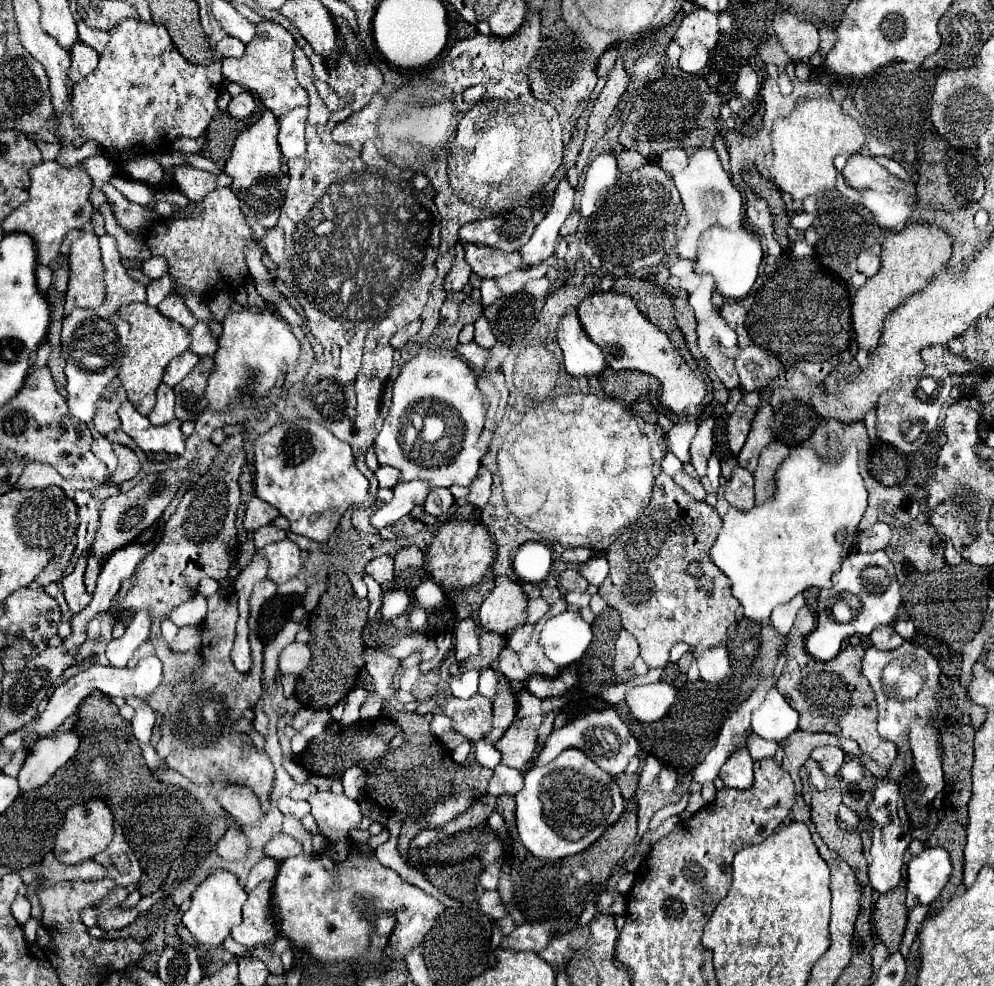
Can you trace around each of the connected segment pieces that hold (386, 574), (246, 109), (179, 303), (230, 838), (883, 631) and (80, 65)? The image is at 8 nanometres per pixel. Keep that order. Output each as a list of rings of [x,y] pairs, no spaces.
[[[378,556],[366,564],[366,574],[370,574],[376,582],[386,582],[394,578],[394,560],[390,556]]]
[[[242,92],[242,94],[238,94],[238,96],[234,96],[230,100],[228,112],[230,112],[230,116],[234,116],[238,120],[244,120],[244,118],[248,118],[254,112],[254,106],[256,104],[254,104],[252,94],[250,92]]]
[[[170,294],[166,296],[160,304],[158,304],[158,310],[166,316],[166,318],[172,318],[176,322],[180,322],[184,328],[192,328],[196,324],[196,318],[192,316],[192,312],[188,310],[188,306],[184,304],[184,298],[182,296],[176,296],[176,294]]]
[[[230,828],[216,844],[216,852],[224,860],[238,860],[246,854],[246,850],[248,850],[248,840],[242,834],[242,830],[236,828]]]
[[[878,626],[870,634],[870,640],[872,640],[872,646],[876,646],[880,650],[894,650],[904,642],[902,636],[898,636],[892,626]]]
[[[82,42],[74,44],[70,56],[72,56],[72,64],[70,64],[70,70],[68,70],[68,78],[74,84],[82,82],[98,66],[98,54],[90,46],[86,46]]]

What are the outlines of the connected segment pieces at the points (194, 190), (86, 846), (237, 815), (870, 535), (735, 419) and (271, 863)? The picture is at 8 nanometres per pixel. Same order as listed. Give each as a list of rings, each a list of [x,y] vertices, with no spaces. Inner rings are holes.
[[[182,164],[182,166],[174,166],[170,170],[172,180],[178,184],[178,190],[190,200],[190,202],[202,202],[204,196],[216,188],[224,188],[232,184],[232,178],[228,174],[220,174],[214,176],[210,172],[198,170],[190,164]]]
[[[90,800],[86,804],[72,806],[66,812],[64,826],[56,834],[54,856],[66,866],[72,866],[72,864],[78,864],[78,862],[84,862],[84,860],[92,860],[98,852],[106,850],[106,846],[110,844],[112,836],[114,836],[112,812],[102,800]]]
[[[236,784],[224,786],[218,790],[216,800],[242,826],[256,824],[264,816],[256,794],[248,786],[236,786]]]
[[[876,522],[872,528],[858,534],[858,550],[860,552],[876,552],[884,550],[890,542],[890,526],[884,522]]]
[[[740,402],[736,406],[736,410],[730,414],[728,418],[728,424],[726,424],[726,438],[728,438],[728,444],[730,444],[730,450],[734,454],[738,454],[746,442],[746,436],[750,432],[750,422],[756,414],[756,408],[750,408],[746,406],[744,402]]]
[[[264,856],[264,858],[250,870],[250,876],[248,876],[246,884],[244,884],[244,890],[250,892],[250,890],[254,890],[260,882],[264,882],[264,880],[274,880],[274,878],[276,878],[276,872],[278,872],[278,862],[276,862],[276,860],[268,860],[268,858]]]

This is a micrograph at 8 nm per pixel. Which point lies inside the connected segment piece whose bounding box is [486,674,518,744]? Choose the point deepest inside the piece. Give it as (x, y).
(505, 706)

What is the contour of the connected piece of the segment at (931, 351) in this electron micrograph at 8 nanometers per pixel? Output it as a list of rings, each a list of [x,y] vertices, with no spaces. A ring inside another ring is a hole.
[[[932,346],[932,348],[926,348],[922,352],[926,366],[938,366],[940,364],[940,348],[946,348],[946,346]]]

